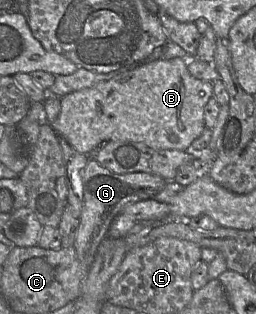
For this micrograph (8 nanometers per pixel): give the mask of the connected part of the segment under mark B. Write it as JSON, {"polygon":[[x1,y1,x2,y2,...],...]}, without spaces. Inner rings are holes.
{"polygon":[[161,58,154,60,143,65,138,66,137,68,122,73,110,80,100,82,99,84,85,88,82,90,74,91,69,94,66,94,60,98,60,113,58,117,50,123,53,130,64,138,76,151,81,154,90,155,94,153,101,145,114,140,121,141,132,141,136,143,142,143,147,147,152,149,171,149,171,150,191,150,191,144,196,140,206,128,204,121,204,108,213,96,213,84,211,81,205,81,195,78,190,74,187,68,187,61,184,58,172,58,165,59]]}

